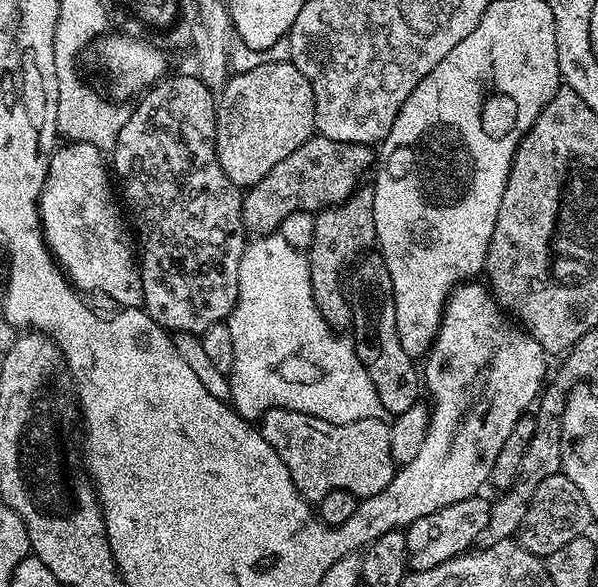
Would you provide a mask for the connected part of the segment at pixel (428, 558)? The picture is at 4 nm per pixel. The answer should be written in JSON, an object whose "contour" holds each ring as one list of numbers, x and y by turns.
{"contour":[[483,496,457,500,457,504,449,504,445,508,437,508,437,512,429,512,429,516,421,516,412,526,406,527,407,565,412,571,437,568,459,554,466,554,478,543,481,532,485,532,485,524,489,524,491,502]]}

